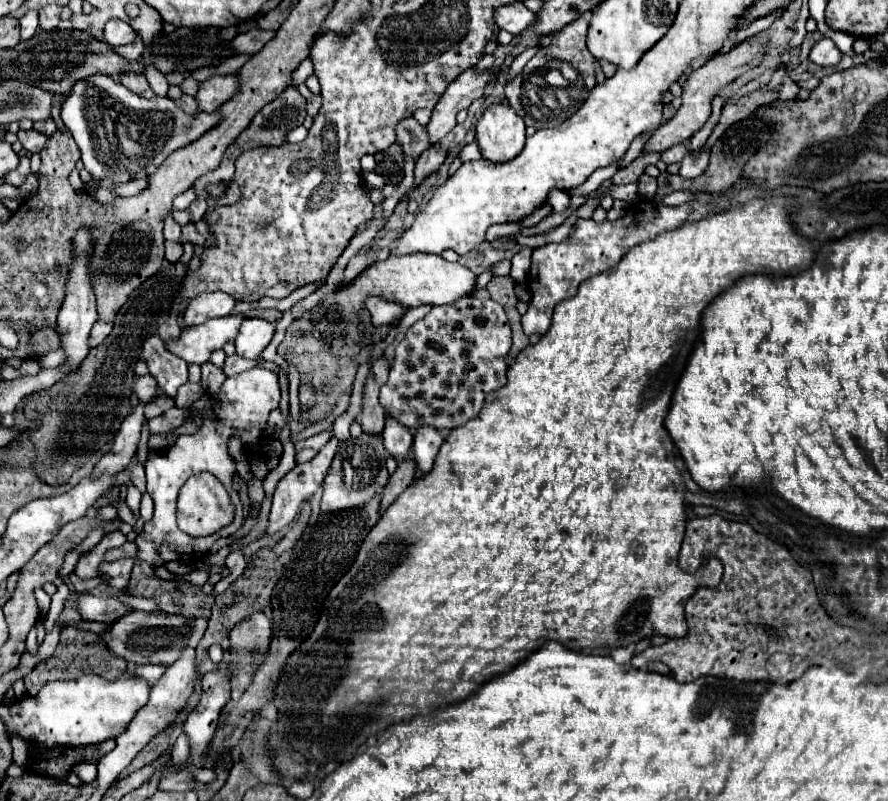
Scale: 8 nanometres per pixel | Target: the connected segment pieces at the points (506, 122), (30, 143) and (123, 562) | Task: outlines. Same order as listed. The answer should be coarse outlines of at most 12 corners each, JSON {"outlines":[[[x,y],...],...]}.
{"outlines":[[[506,103],[476,125],[484,159],[512,161],[524,149],[524,121]],[[32,129],[18,131],[28,153],[40,153],[48,137]],[[132,559],[102,563],[108,585],[122,589],[130,581]]]}

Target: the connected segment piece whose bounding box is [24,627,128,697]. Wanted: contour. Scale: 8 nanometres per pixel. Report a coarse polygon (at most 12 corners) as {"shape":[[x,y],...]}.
{"shape":[[64,627],[52,657],[24,677],[30,697],[42,683],[78,679],[86,669],[114,677],[126,661],[90,633]]}

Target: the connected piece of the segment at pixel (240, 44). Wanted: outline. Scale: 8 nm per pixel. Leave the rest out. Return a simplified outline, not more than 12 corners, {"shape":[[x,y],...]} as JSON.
{"shape":[[250,29],[234,37],[238,53],[258,53],[276,33]]}

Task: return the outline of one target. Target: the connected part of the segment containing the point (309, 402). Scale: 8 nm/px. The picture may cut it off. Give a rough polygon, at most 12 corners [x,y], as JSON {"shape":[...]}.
{"shape":[[310,383],[300,385],[299,400],[302,411],[314,403],[314,389]]}

